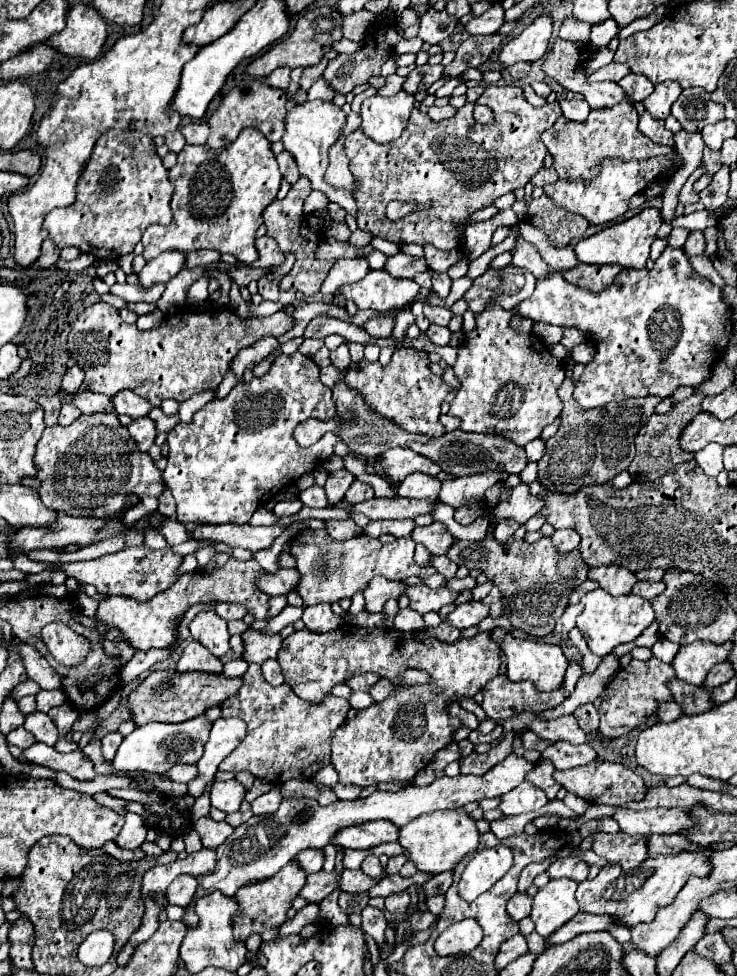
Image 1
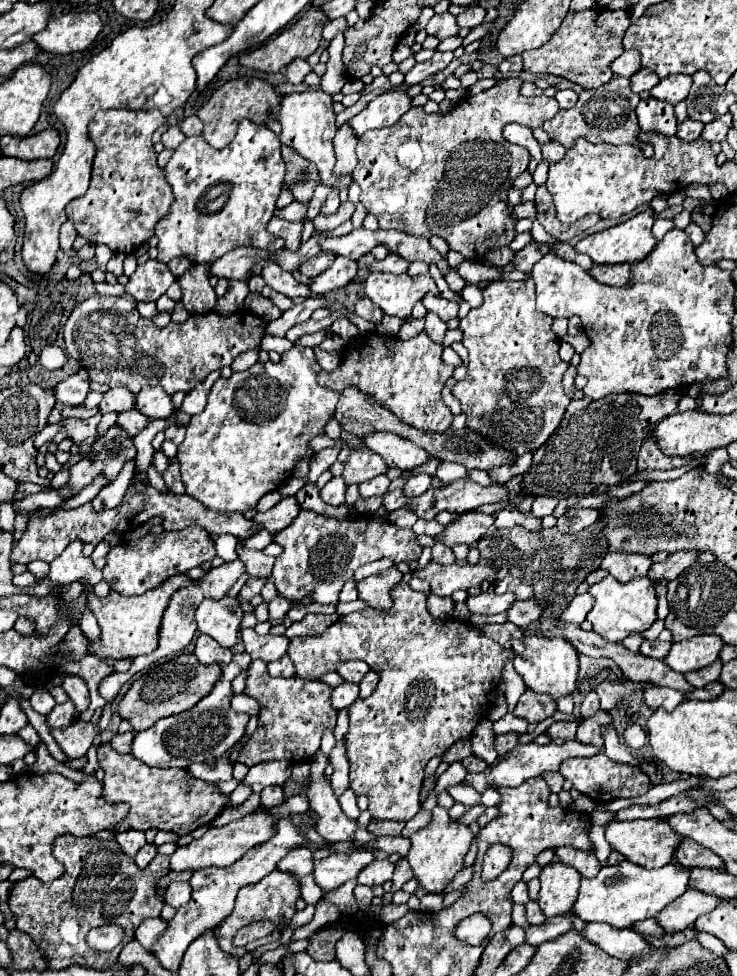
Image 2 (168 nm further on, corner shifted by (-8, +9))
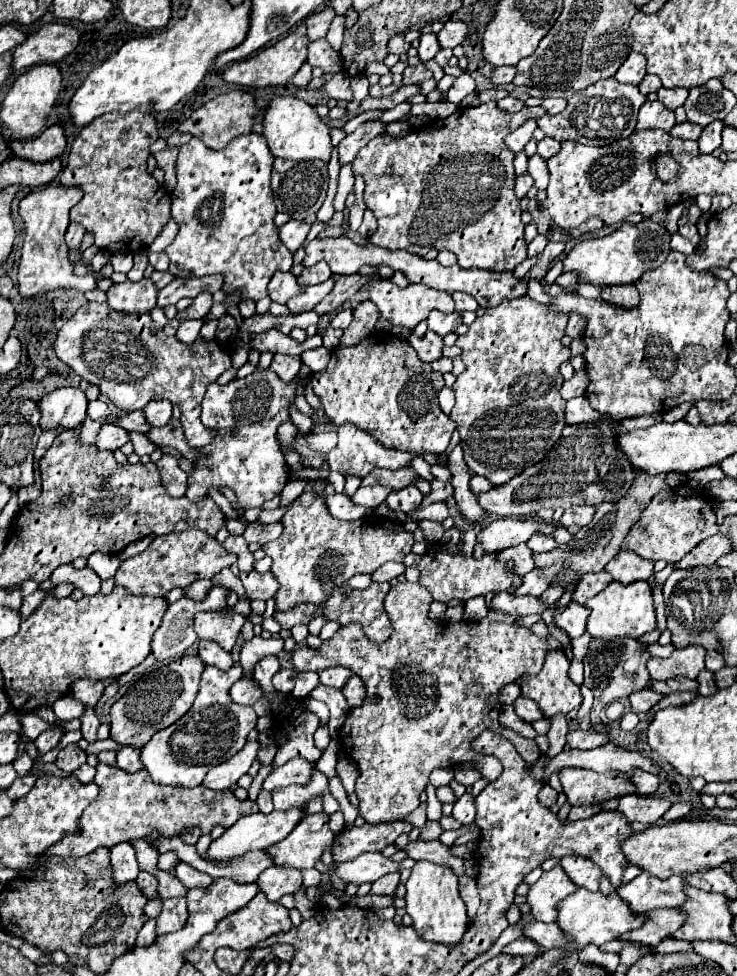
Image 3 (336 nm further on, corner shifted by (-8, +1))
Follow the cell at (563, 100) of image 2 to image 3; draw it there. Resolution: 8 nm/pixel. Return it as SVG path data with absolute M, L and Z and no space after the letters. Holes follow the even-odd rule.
M544 99L542 101L542 109L546 109L550 115L564 111L564 105L566 105L566 99Z

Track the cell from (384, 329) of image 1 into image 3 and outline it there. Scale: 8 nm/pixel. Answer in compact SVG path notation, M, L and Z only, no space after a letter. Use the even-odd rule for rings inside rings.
M362 301L354 307L354 319L348 325L348 329L344 331L340 343L342 345L356 345L356 341L368 337L368 333L374 331L374 325L378 321L380 313L378 307L372 301Z

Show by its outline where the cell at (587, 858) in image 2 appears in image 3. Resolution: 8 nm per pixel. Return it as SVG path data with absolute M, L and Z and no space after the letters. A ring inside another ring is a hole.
M570 855L570 857L564 857L560 861L560 865L576 887L584 887L588 891L598 891L602 873L600 873L600 869L596 869L596 865L590 859Z

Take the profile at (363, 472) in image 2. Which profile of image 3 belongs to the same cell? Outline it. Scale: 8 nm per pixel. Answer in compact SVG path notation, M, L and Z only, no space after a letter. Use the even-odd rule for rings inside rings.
M404 467L404 469L396 469L396 471L390 471L390 469L374 469L368 477L362 479L362 485L374 485L374 483L382 483L382 485L388 485L392 489L404 489L408 485L414 485L414 481L418 479L420 475L410 469L410 467Z

